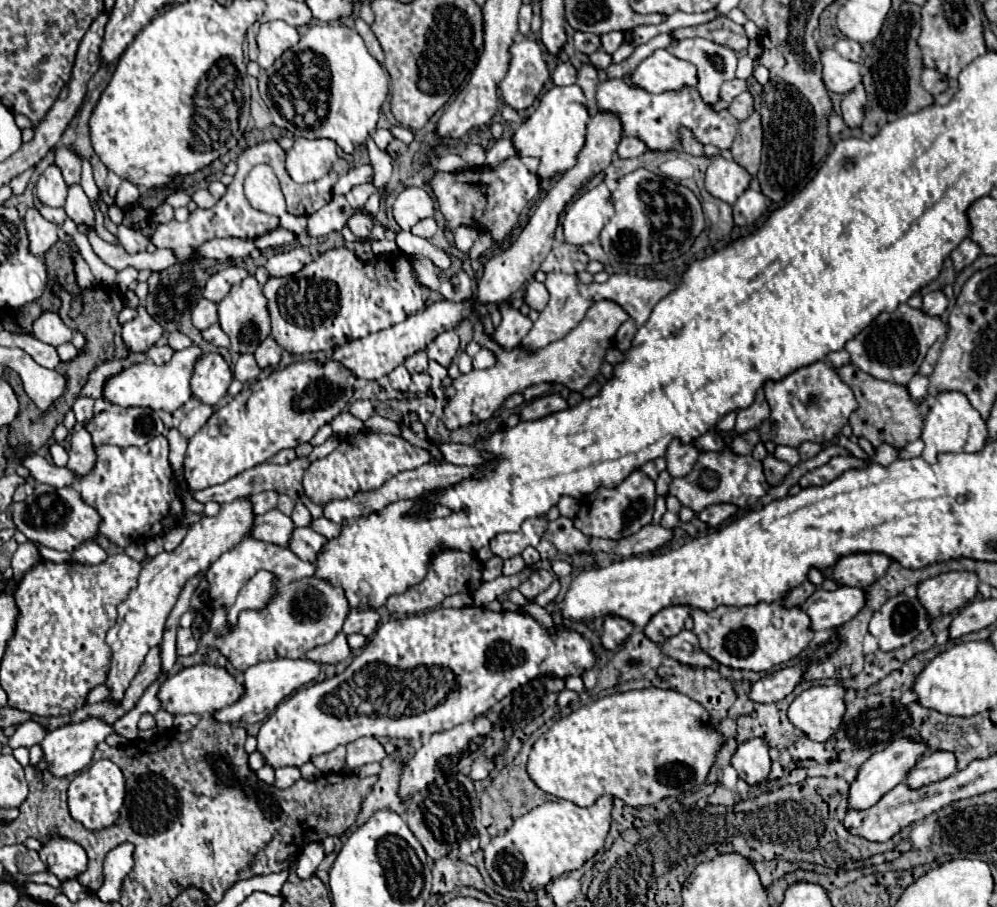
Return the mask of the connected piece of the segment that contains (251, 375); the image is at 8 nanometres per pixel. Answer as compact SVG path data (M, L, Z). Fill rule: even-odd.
M241 354L239 360L237 360L237 364L235 364L235 368L233 368L235 378L241 380L241 382L255 380L259 376L259 372L261 372L261 368L257 366L253 354Z

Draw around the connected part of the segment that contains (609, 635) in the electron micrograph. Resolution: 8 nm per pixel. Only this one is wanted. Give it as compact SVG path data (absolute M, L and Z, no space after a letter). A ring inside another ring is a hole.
M609 616L605 618L605 626L603 626L603 636L601 636L601 644L607 650L615 650L617 646L621 646L627 636L633 632L633 624L629 620L623 618L615 618Z

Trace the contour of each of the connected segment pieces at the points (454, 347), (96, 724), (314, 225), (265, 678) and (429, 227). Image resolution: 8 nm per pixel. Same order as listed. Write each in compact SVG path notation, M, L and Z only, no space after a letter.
M447 330L443 334L439 334L429 346L427 346L427 356L435 362L439 362L441 366L449 366L453 356L457 354L459 350L459 338L453 330Z
M89 718L79 724L67 724L67 726L61 726L61 728L49 732L39 742L39 746L43 750L43 760L47 762L47 770L55 778L65 778L69 774L81 772L91 762L91 756L93 756L97 744L103 742L111 732L113 732L113 728L109 724L103 724L99 718Z
M333 196L331 202L319 208L315 214L309 216L309 234L311 236L325 236L329 232L341 230L347 224L351 214L351 206L345 196Z
M277 658L271 662L259 662L245 672L245 680L243 680L245 694L243 694L243 698L239 702L215 712L215 718L221 722L247 722L247 724L263 722L283 698L287 698L297 688L313 682L319 674L321 674L321 666L313 660L307 660L307 658L297 658L297 660Z
M433 218L421 220L421 222L413 228L413 234L415 234L415 236L421 236L421 238L431 238L435 232L437 232L437 224L435 224Z

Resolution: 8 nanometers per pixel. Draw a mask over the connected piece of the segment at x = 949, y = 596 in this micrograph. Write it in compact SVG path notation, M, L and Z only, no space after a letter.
M947 572L927 578L919 584L917 596L927 608L929 616L949 614L969 604L979 592L979 578L975 572Z

